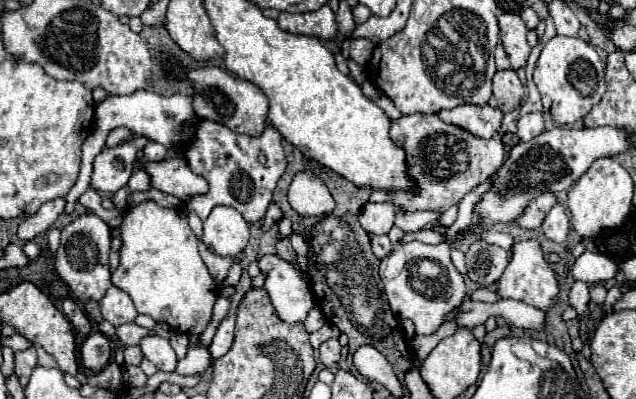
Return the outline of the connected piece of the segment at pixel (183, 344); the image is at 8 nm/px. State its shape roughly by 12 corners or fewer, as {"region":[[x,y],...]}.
{"region":[[172,332],[170,344],[178,358],[190,348],[190,338],[182,332]]}

